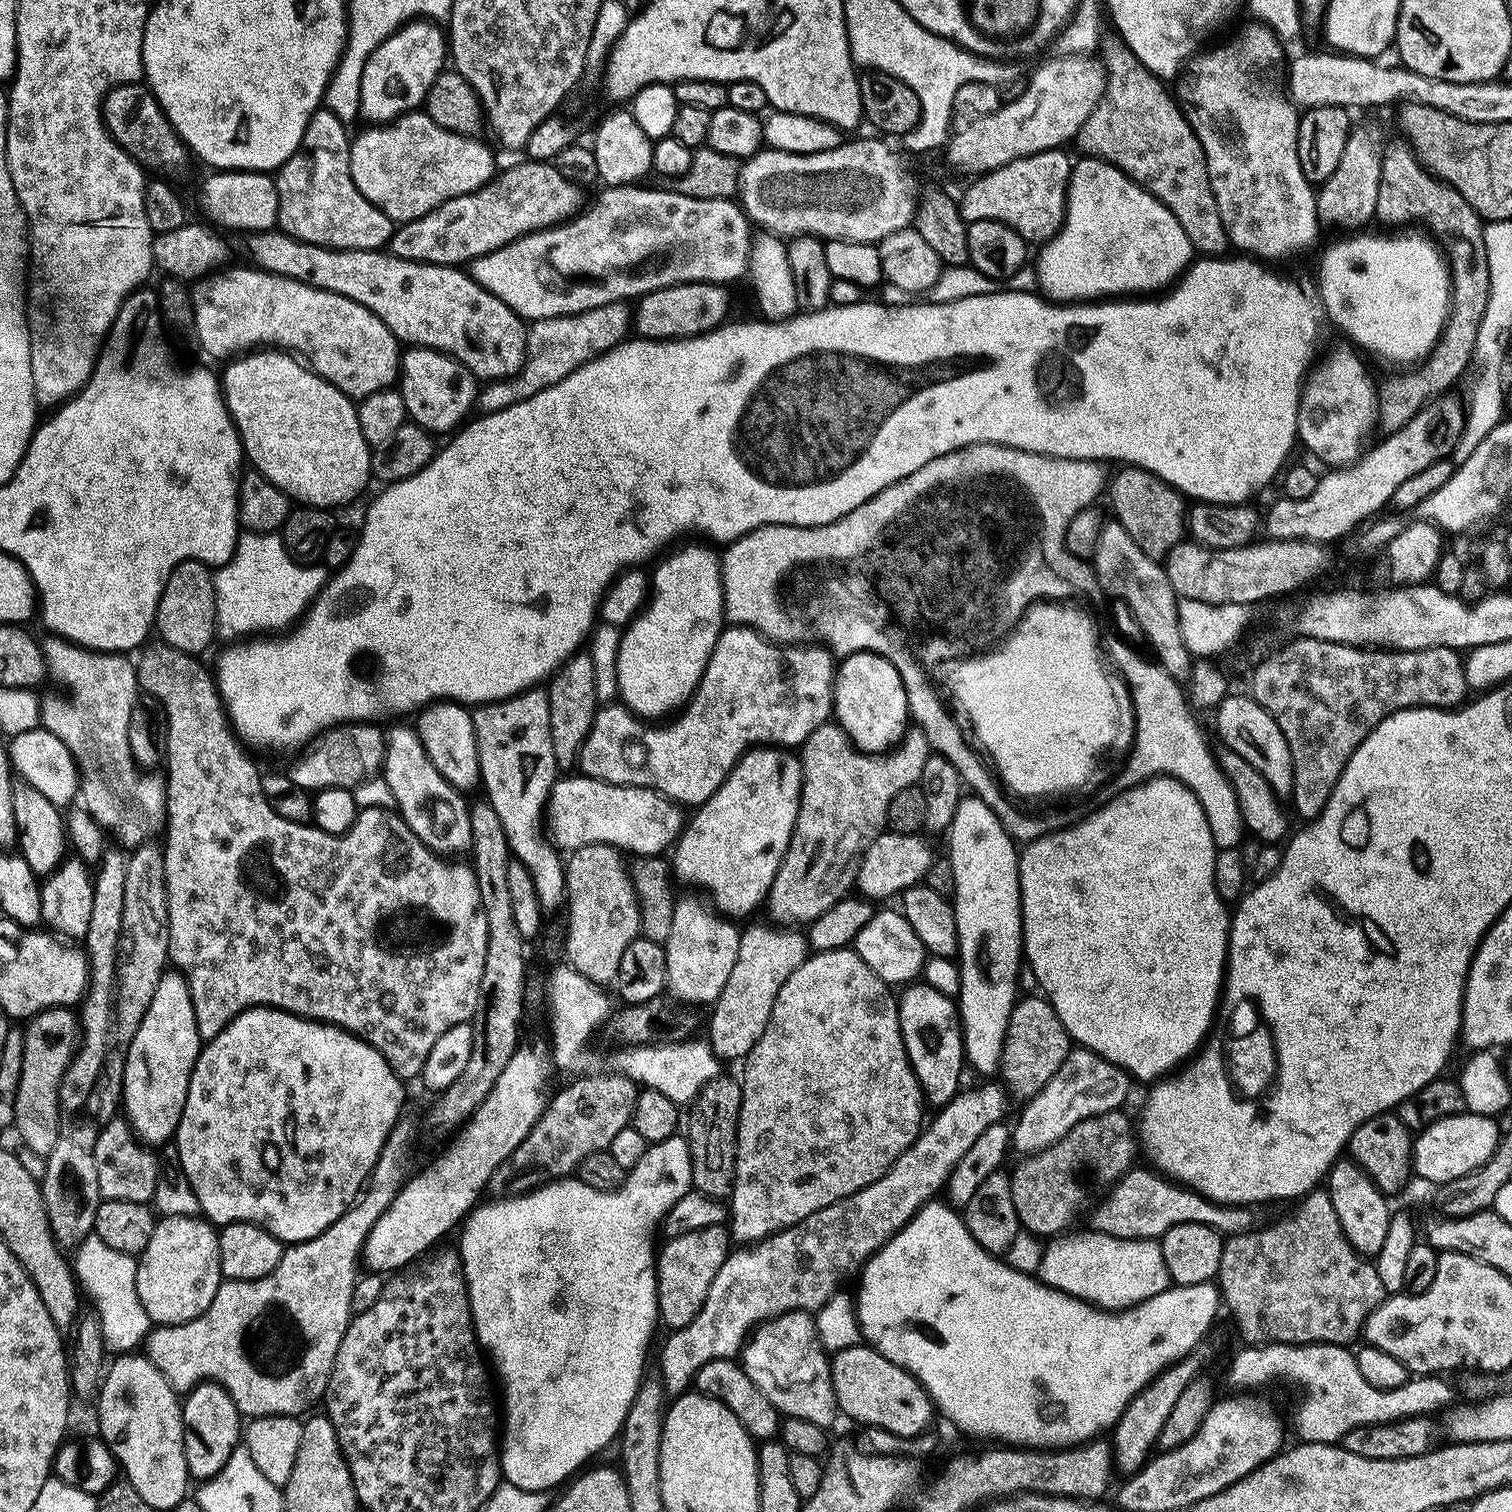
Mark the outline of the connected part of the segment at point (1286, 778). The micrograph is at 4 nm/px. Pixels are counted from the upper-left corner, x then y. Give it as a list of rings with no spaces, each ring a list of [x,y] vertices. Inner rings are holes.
[[[1229,695],[1228,699],[1220,705],[1216,724],[1220,727],[1220,736],[1224,739],[1227,751],[1241,756],[1266,782],[1273,786],[1291,786],[1294,782],[1294,762],[1290,754],[1290,746],[1274,718],[1257,700],[1247,695]]]

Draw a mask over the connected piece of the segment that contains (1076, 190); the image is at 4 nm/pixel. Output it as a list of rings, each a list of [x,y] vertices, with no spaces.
[[[1080,158],[1075,161],[1072,177],[1068,183],[1068,210],[1064,214],[1064,224],[1060,227],[1053,240],[1047,241],[1043,245],[1040,257],[1036,260],[1036,276],[1040,279],[1039,291],[1043,293],[1049,301],[1065,306],[1079,304],[1081,302],[1092,302],[1097,298],[1140,298],[1145,294],[1160,294],[1171,289],[1179,281],[1180,277],[1188,271],[1194,260],[1194,249],[1182,224],[1158,198],[1152,196],[1151,192],[1144,189],[1129,178],[1122,169],[1108,164],[1103,159]]]

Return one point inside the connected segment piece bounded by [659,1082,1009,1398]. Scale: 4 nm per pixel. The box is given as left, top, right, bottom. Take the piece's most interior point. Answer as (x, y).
(800, 1270)

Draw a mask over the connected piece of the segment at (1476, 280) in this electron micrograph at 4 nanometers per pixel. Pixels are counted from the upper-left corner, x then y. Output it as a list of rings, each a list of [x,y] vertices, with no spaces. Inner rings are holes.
[[[1399,138],[1396,141],[1393,139],[1385,150],[1384,161],[1382,162],[1381,190],[1378,195],[1375,219],[1384,224],[1408,224],[1404,226],[1425,224],[1429,228],[1425,229],[1442,245],[1443,251],[1450,261],[1452,274],[1452,315],[1449,316],[1448,324],[1440,336],[1440,341],[1436,343],[1432,355],[1415,370],[1396,374],[1400,376],[1386,381],[1384,385],[1381,383],[1378,388],[1380,398],[1379,424],[1388,424],[1388,428],[1399,428],[1402,431],[1419,412],[1449,393],[1451,391],[1449,389],[1467,372],[1468,367],[1473,367],[1478,332],[1482,327],[1482,320],[1486,317],[1487,303],[1490,302],[1491,296],[1490,266],[1487,264],[1486,238],[1484,237],[1486,224],[1472,209],[1470,202],[1466,202],[1466,198],[1462,198],[1462,194],[1458,194],[1458,190],[1454,190],[1443,180],[1433,176],[1420,163],[1415,148],[1404,138]]]

